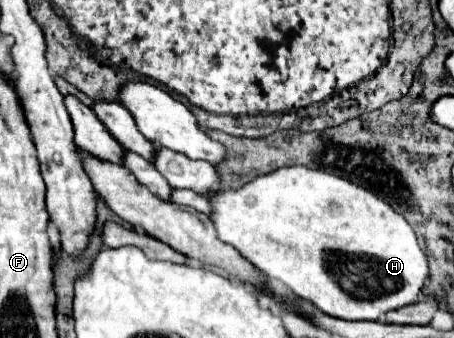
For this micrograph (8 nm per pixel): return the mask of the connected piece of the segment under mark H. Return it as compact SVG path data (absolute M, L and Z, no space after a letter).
M165 148L155 150L153 166L175 188L191 188L201 196L213 190L207 196L211 206L209 218L217 228L219 238L235 246L239 254L259 268L269 280L279 282L295 296L313 302L321 312L343 320L379 320L389 310L421 300L421 288L429 270L417 236L401 214L397 214L385 200L369 194L365 188L329 172L291 166L257 176L241 188L219 190L219 176L213 164L191 160Z

